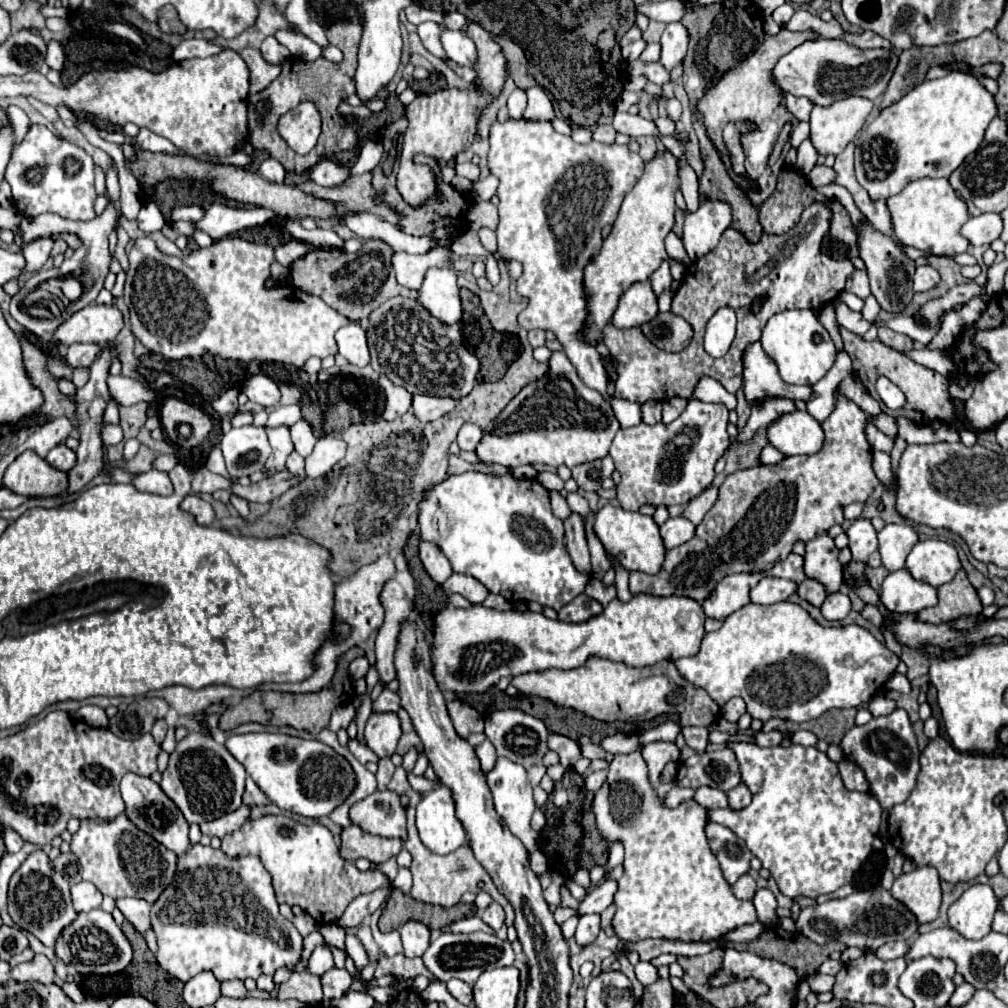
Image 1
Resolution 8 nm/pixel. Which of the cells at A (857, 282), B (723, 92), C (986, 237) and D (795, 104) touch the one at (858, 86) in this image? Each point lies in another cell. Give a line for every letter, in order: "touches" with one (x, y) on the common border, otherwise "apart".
A: apart
B: touches (784, 55)
C: apart
D: touches (801, 96)

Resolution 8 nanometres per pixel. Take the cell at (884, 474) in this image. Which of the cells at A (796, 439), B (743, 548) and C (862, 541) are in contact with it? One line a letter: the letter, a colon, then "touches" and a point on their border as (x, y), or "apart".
A: apart
B: touches (873, 468)
C: apart

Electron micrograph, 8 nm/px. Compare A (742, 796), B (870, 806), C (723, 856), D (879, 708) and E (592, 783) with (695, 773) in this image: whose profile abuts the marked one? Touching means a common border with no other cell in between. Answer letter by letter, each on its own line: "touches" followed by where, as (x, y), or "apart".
A: touches (734, 787)
B: touches (737, 760)
C: apart
D: apart
E: apart

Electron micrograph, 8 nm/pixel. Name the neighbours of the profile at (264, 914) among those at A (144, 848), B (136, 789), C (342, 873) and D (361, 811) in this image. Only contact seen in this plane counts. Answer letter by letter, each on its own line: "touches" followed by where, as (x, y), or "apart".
A: touches (170, 883)
B: touches (185, 852)
C: touches (262, 864)
D: apart

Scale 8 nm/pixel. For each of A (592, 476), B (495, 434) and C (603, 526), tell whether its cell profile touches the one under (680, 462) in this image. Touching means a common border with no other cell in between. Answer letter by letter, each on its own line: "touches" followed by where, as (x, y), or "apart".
A: touches (613, 460)
B: touches (613, 440)
C: touches (626, 509)

